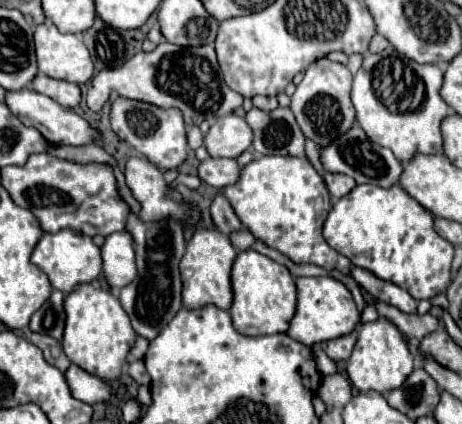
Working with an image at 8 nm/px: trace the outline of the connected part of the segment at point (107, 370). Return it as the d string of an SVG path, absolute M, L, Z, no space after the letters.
M82 284L66 296L64 308L66 328L62 346L70 362L102 380L120 378L126 364L126 356L136 342L136 332L120 300L108 290L94 288L92 284Z

